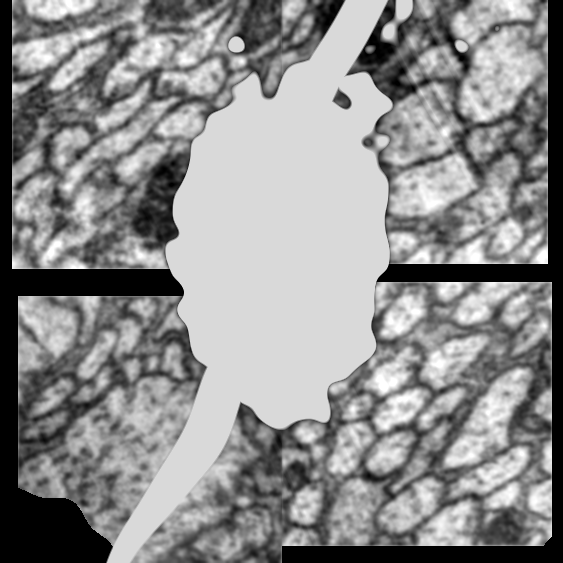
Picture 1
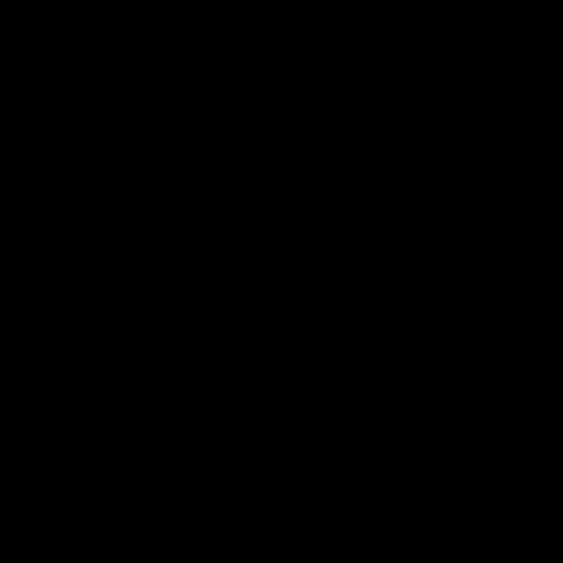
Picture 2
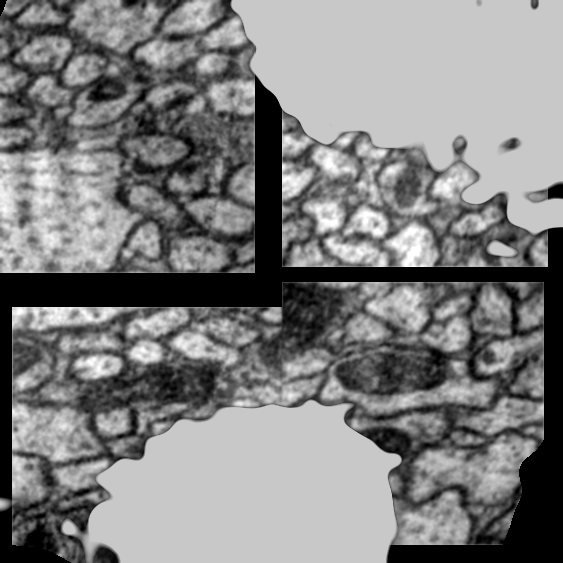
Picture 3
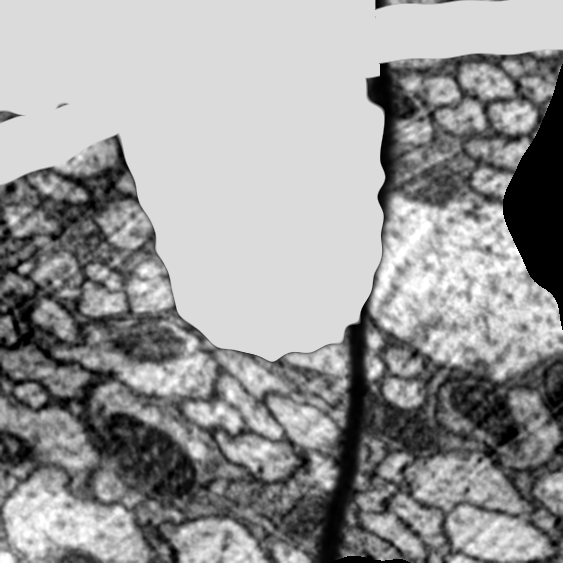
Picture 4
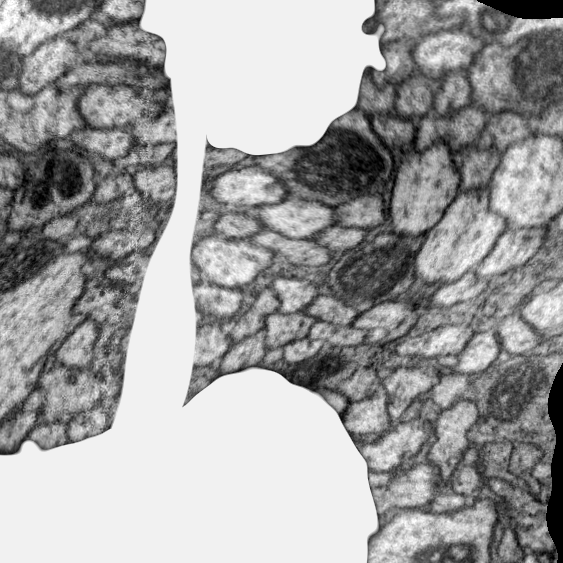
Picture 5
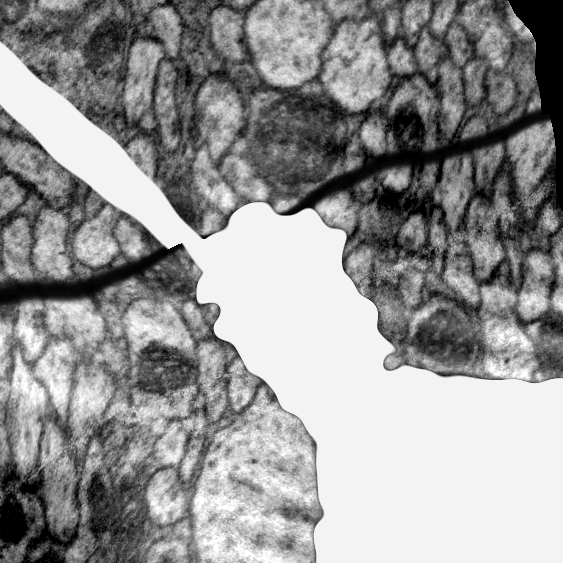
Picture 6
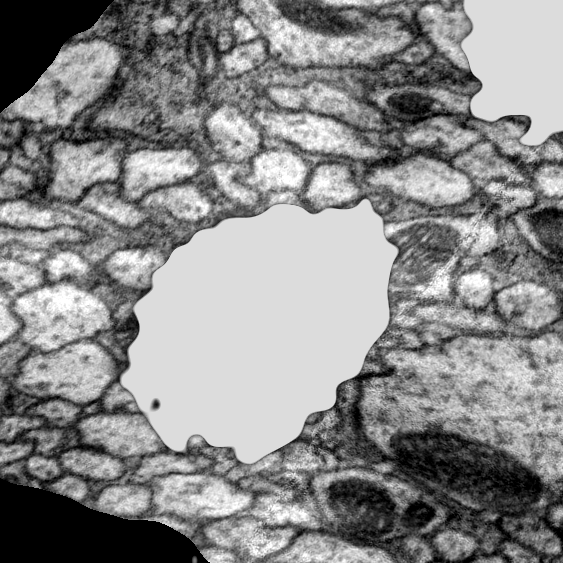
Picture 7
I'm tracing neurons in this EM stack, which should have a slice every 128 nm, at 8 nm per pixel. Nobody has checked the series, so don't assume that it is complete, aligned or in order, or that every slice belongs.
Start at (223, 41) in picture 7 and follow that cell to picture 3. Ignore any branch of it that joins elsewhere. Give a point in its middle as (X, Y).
(531, 383)

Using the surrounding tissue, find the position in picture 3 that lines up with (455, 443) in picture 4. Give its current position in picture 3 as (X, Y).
(36, 394)

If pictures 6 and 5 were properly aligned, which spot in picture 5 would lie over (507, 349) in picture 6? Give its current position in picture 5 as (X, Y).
(28, 110)

